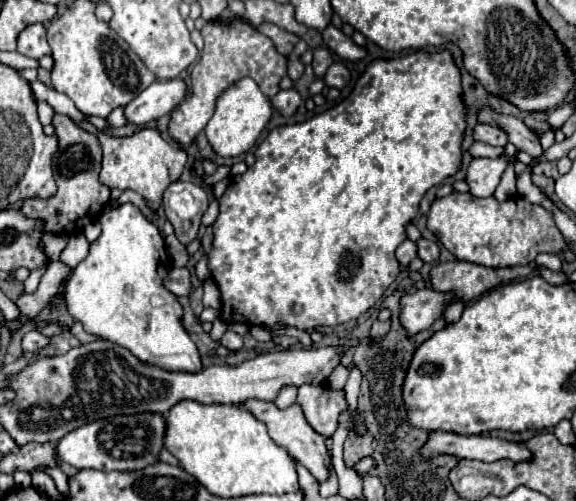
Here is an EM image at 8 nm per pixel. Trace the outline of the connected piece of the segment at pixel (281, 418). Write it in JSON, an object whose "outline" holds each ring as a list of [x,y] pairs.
{"outline":[[[245,400],[241,404],[241,408],[249,410],[257,420],[261,420],[267,426],[267,432],[271,436],[271,440],[275,444],[279,444],[281,448],[287,450],[289,456],[297,458],[319,482],[327,480],[327,466],[329,466],[329,456],[325,450],[325,440],[323,436],[319,436],[311,424],[307,424],[305,416],[303,416],[303,408],[299,408],[299,404],[293,404],[285,410],[277,410],[277,406],[273,402],[261,402],[261,400]]]}

